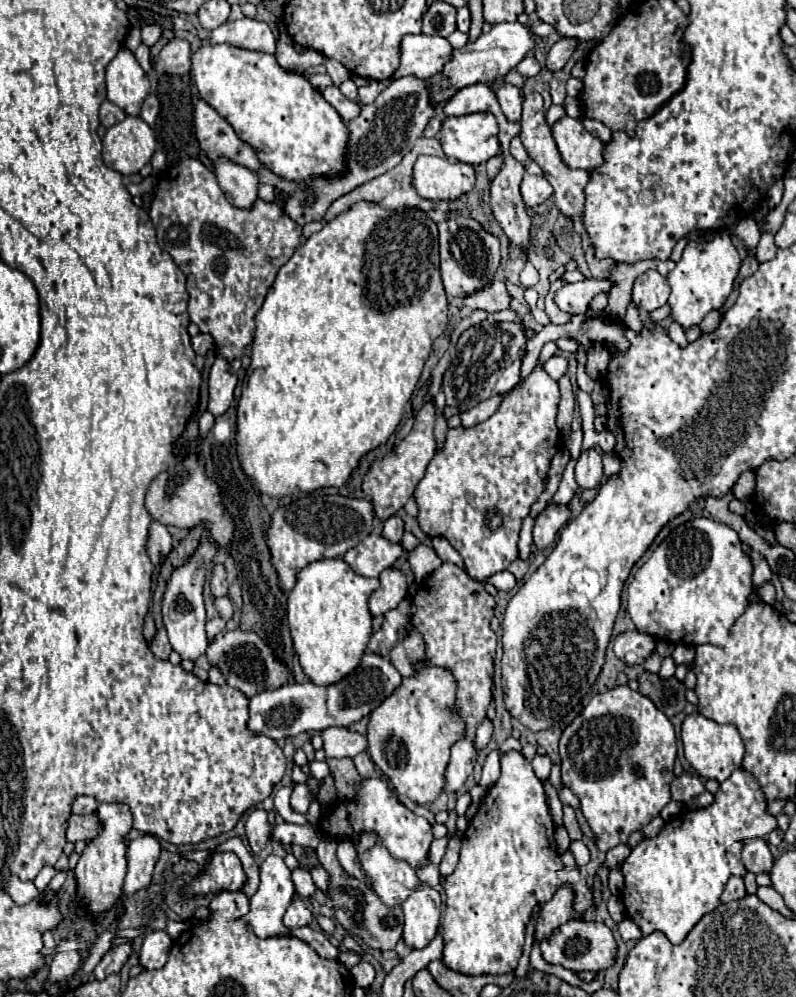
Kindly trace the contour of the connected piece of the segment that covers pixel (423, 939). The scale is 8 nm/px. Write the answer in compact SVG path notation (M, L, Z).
M420 884L420 888L402 902L406 918L402 938L410 948L424 948L434 938L440 924L440 906L440 894L428 884Z

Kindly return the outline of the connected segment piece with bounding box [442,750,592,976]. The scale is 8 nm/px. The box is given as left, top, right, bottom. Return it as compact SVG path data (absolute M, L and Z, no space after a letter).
M508 750L502 756L502 774L498 782L488 788L488 794L482 798L476 816L470 820L460 848L460 862L446 878L446 914L444 914L444 956L442 962L462 974L506 974L514 970L526 938L526 926L532 918L536 906L544 906L558 888L570 886L574 892L574 914L582 918L592 906L592 890L586 884L586 876L580 870L566 870L558 850L552 846L554 822L548 812L548 802L544 794L544 784L532 770L532 764L516 750Z

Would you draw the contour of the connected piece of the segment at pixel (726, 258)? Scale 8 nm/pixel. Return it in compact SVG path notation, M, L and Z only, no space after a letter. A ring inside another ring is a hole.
M726 232L716 234L708 242L688 242L680 262L668 274L668 282L672 288L672 294L668 298L668 304L672 308L670 316L678 324L682 324L684 330L688 330L692 324L700 324L710 310L720 308L724 300L730 296L740 266L742 266L740 254Z

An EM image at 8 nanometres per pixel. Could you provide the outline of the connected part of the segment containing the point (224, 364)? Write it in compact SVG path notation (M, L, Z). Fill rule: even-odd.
M216 354L216 360L210 370L210 380L208 380L208 390L210 390L208 412L212 412L214 416L222 416L234 400L236 384L238 384L238 378L230 370L230 362L224 356Z

